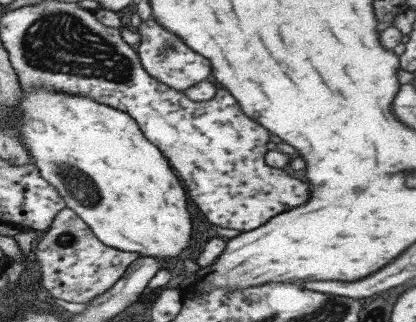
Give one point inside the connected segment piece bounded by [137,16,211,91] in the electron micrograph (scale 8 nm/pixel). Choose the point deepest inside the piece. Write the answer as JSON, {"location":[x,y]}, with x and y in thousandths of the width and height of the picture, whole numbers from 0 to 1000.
{"location":[397,174]}

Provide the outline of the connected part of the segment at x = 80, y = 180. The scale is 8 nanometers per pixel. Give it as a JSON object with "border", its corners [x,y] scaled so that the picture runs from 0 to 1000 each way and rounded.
{"border":[[[89,273],[79,286],[65,286],[55,276],[55,289],[60,289],[60,298],[50,311],[50,329],[41,335],[46,360],[31,363],[50,370],[46,388],[53,391],[53,429],[58,429],[63,453],[82,488],[79,509],[91,516],[103,553],[139,584],[142,599],[159,615],[161,643],[180,649],[180,658],[190,661],[190,671],[216,699],[219,714],[238,736],[238,745],[248,748],[248,758],[300,783],[327,783],[341,795],[373,795],[373,801],[387,801],[385,807],[397,814],[430,801],[459,764],[464,671],[454,658],[452,596],[445,596],[445,584],[435,578],[433,547],[416,534],[416,522],[406,509],[409,500],[389,478],[389,466],[346,422],[341,401],[329,391],[329,373],[315,354],[272,335],[272,329],[257,329],[257,323],[238,323],[224,304],[209,304],[209,298],[151,292],[151,286],[137,286],[137,280],[123,280],[123,273]]]}

